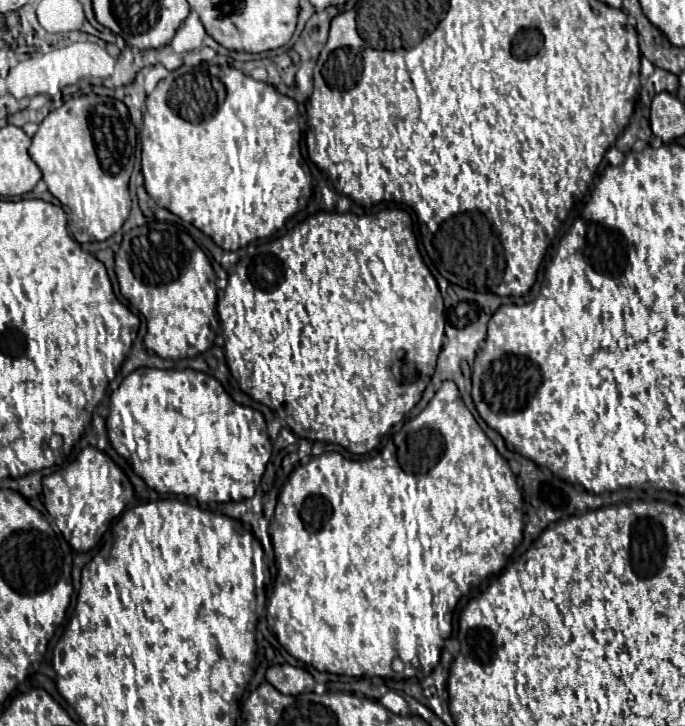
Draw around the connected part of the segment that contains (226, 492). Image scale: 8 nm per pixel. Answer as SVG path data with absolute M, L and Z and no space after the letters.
M141 367L137 371L133 371L131 375L127 375L123 379L123 383L110 396L109 417L106 419L106 428L109 441L113 445L113 449L127 459L127 463L133 467L133 471L155 491L159 493L171 493L171 495L185 495L185 497L193 497L199 503L207 503L207 501L215 501L215 503L225 503L225 501L241 501L241 499L249 499L253 497L263 473L265 473L265 465L271 457L271 441L267 435L267 427L265 427L265 419L259 411L249 409L249 407L241 407L237 405L227 391L223 389L223 385L205 373L193 371L193 369L183 369L183 371L163 371L163 369L147 369Z

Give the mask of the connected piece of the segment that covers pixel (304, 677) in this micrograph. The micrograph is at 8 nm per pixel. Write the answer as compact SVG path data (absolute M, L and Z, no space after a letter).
M273 665L267 669L267 681L279 689L283 695L299 695L311 693L315 689L315 681L311 673L291 665Z

